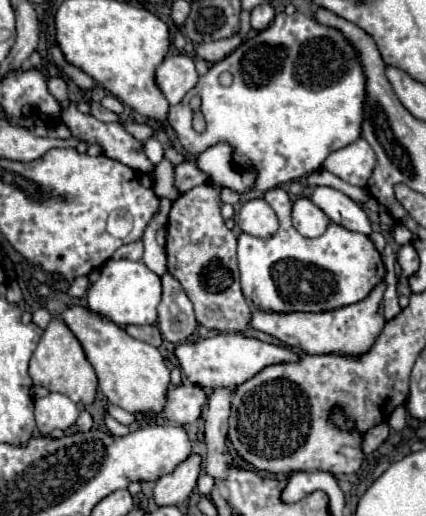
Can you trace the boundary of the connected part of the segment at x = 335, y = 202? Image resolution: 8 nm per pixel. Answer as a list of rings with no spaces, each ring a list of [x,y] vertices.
[[[317,186],[311,194],[311,200],[329,216],[333,224],[339,224],[351,232],[361,232],[367,236],[371,234],[371,222],[365,210],[343,192],[329,186]]]

